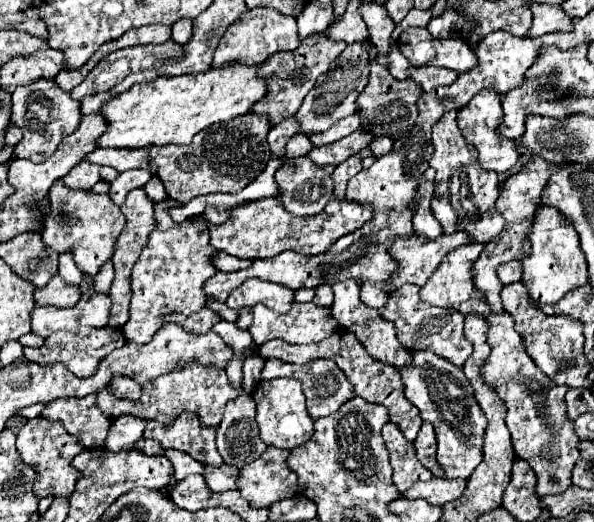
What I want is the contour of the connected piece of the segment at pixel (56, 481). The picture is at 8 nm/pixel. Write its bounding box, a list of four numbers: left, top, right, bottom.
[16,417,84,499]

